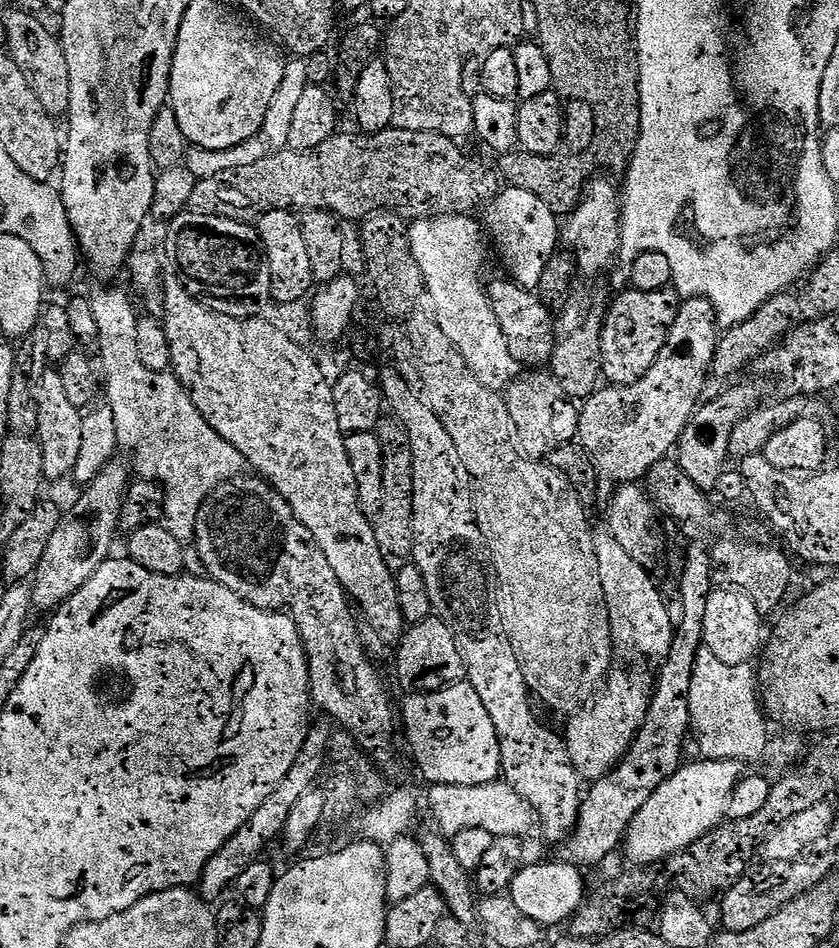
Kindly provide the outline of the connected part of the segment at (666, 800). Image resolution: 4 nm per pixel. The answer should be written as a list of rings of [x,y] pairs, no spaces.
[[[703,758],[697,759],[697,761],[697,764],[685,763],[674,775],[666,778],[666,782],[662,782],[662,786],[658,786],[658,790],[654,790],[654,794],[650,796],[646,806],[642,806],[642,810],[638,810],[638,814],[630,822],[628,831],[624,833],[622,852],[625,852],[636,863],[633,865],[652,866],[648,864],[656,864],[659,860],[674,855],[675,852],[683,853],[691,844],[698,842],[728,820],[730,798],[734,794],[736,783],[742,778],[741,761]]]

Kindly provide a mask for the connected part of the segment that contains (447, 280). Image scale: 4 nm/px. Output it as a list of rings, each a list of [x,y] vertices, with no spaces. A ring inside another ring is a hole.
[[[440,214],[437,220],[416,220],[412,228],[407,229],[408,244],[412,247],[412,257],[416,260],[419,275],[423,276],[430,290],[430,298],[434,298],[434,308],[442,330],[446,330],[446,338],[450,338],[462,358],[466,358],[474,378],[478,378],[482,386],[500,392],[512,385],[514,378],[520,375],[522,367],[510,354],[506,335],[499,325],[499,318],[495,316],[493,301],[489,293],[484,293],[484,284],[480,281],[480,263],[484,260],[486,236],[482,231],[481,221],[472,219],[476,218],[468,214]]]

